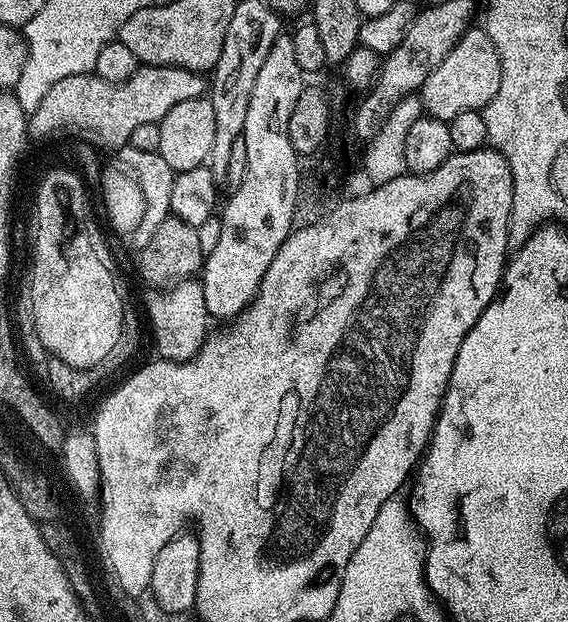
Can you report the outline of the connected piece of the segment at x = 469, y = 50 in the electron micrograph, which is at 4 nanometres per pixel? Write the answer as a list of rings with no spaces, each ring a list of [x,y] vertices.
[[[471,28],[462,35],[462,39],[440,60],[438,67],[426,77],[420,97],[422,109],[429,117],[442,122],[450,122],[456,112],[465,110],[485,111],[490,105],[492,96],[500,88],[500,56],[487,36],[485,29]]]

